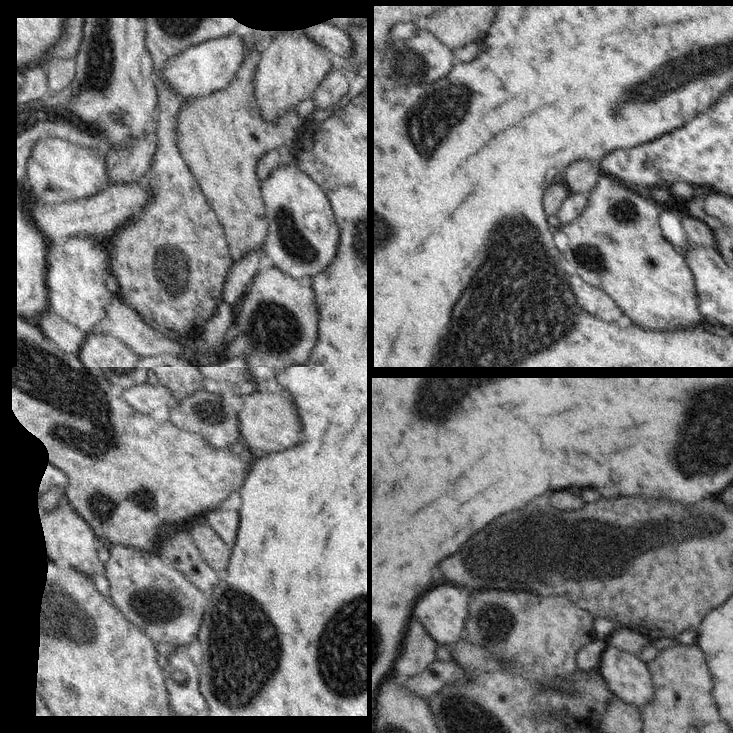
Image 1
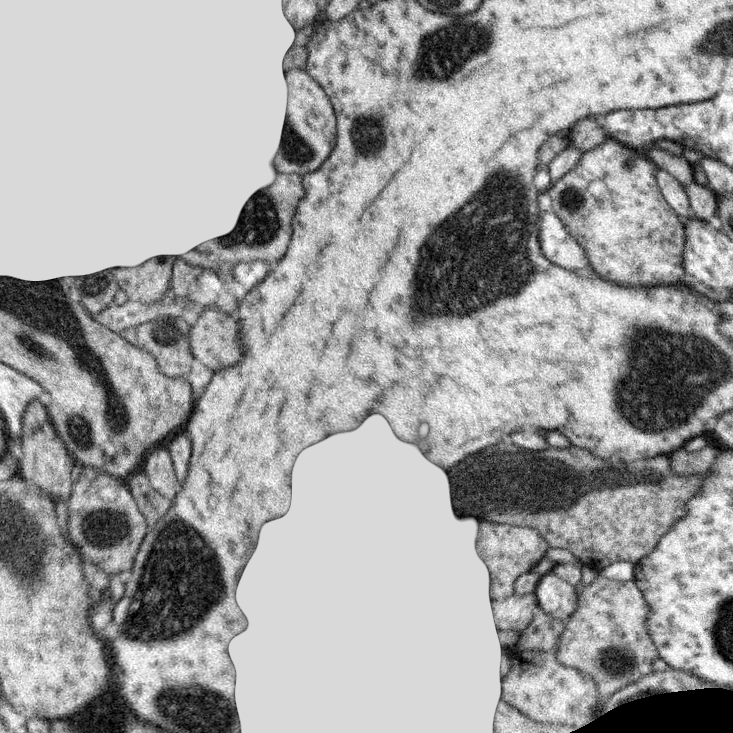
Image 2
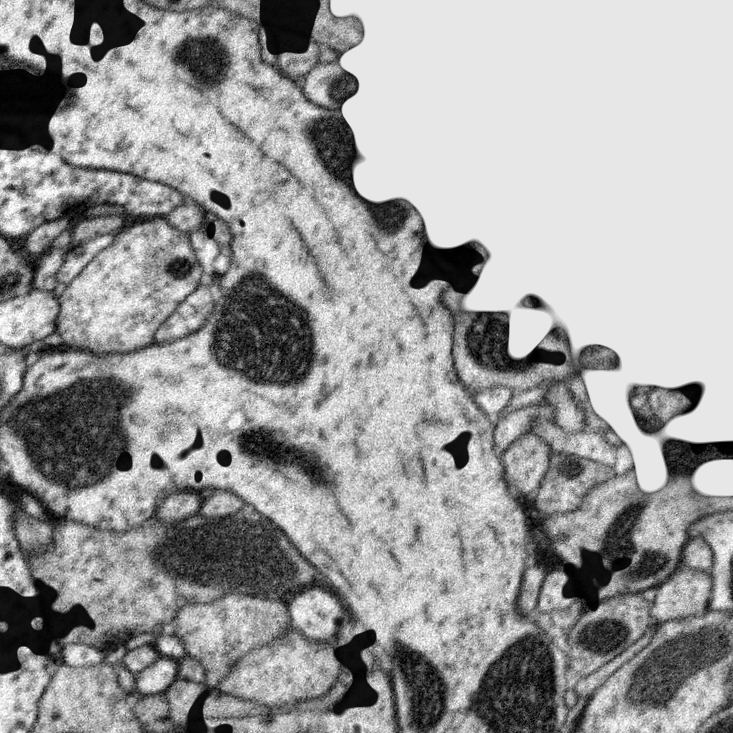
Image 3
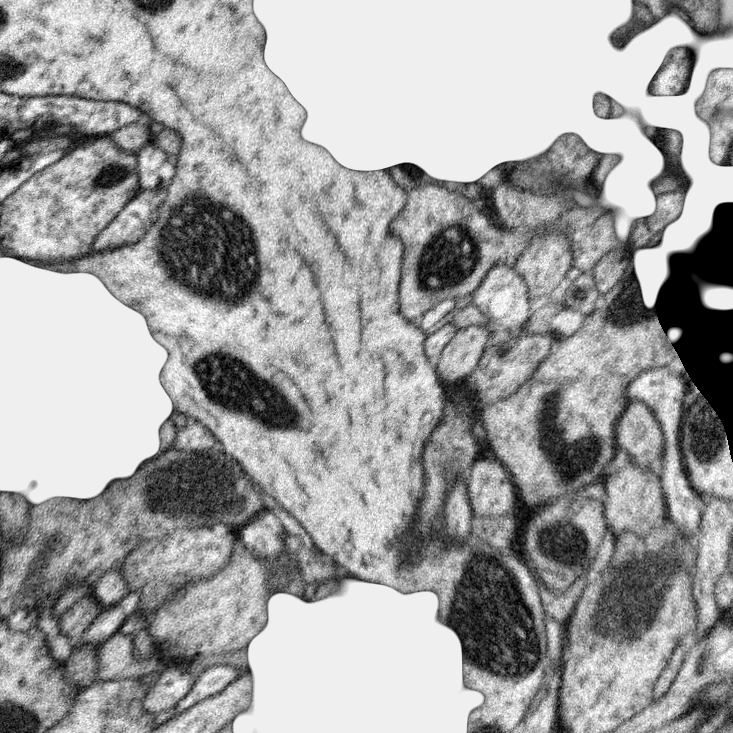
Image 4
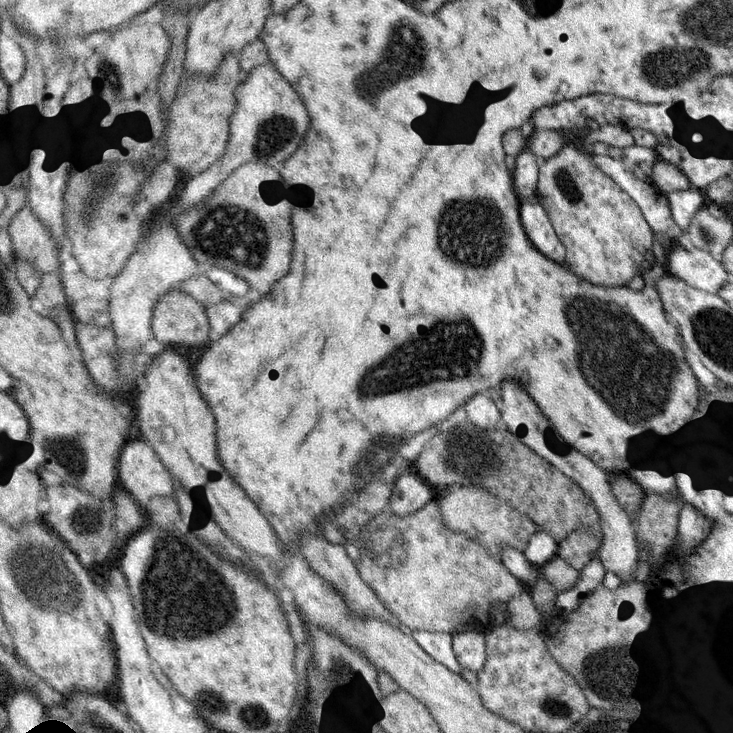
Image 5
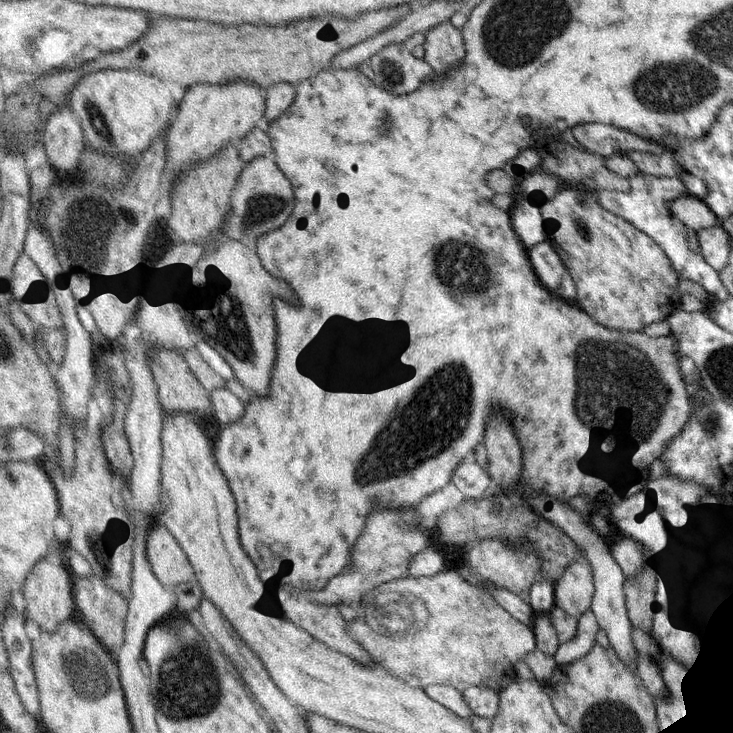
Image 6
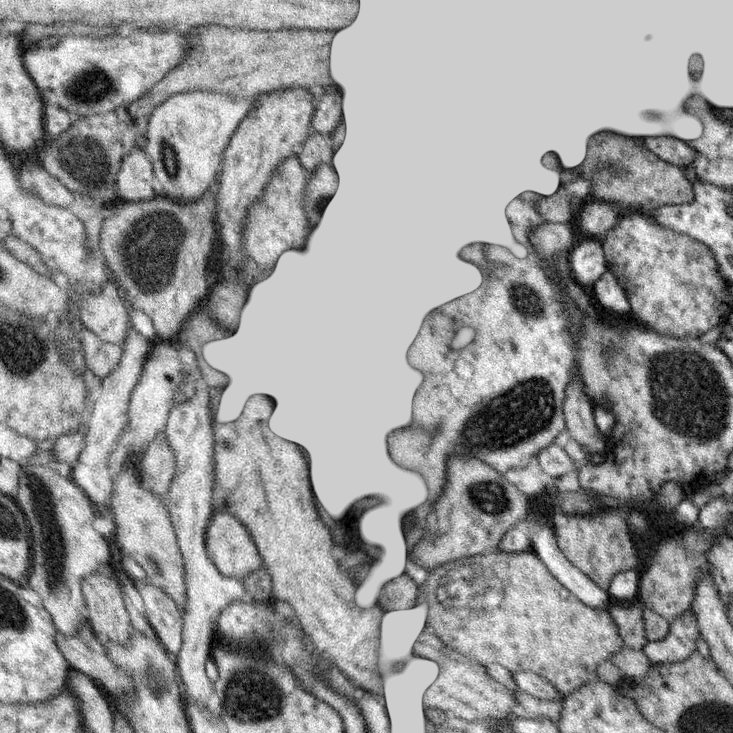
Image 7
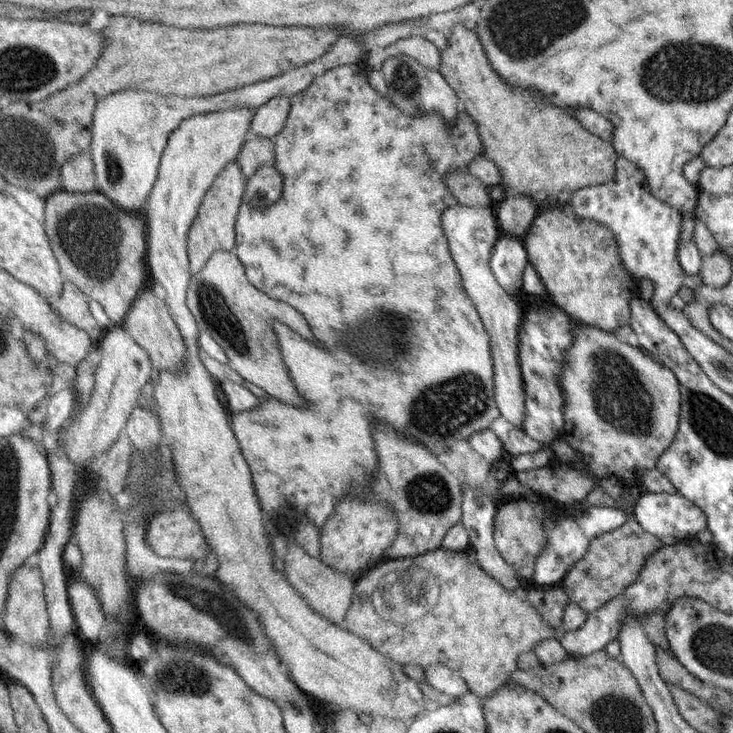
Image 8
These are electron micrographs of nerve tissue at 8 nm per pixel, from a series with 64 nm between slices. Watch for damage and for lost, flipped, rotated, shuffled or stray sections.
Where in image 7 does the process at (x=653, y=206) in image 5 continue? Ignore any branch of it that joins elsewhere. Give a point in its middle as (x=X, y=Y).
(x=712, y=218)

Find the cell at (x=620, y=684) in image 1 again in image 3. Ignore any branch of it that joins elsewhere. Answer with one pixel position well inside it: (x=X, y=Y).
(x=153, y=681)

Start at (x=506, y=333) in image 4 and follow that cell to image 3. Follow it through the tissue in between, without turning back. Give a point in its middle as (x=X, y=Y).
(x=565, y=416)

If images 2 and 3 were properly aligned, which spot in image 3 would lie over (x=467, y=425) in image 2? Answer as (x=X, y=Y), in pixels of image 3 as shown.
(x=282, y=499)

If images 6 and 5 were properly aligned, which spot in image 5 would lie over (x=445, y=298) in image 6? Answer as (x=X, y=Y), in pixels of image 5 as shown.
(x=450, y=257)

